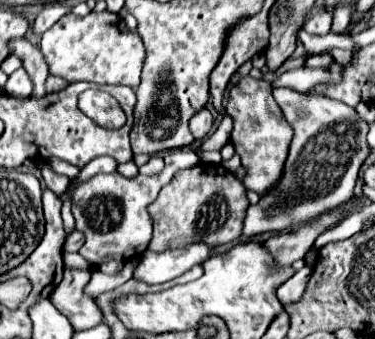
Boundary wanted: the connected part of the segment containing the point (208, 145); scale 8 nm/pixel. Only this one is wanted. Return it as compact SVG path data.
M225 115L223 121L219 123L217 131L215 131L211 137L207 137L207 139L199 145L197 151L221 151L221 149L227 145L227 141L231 139L231 137L229 137L231 129L233 129L233 117Z

